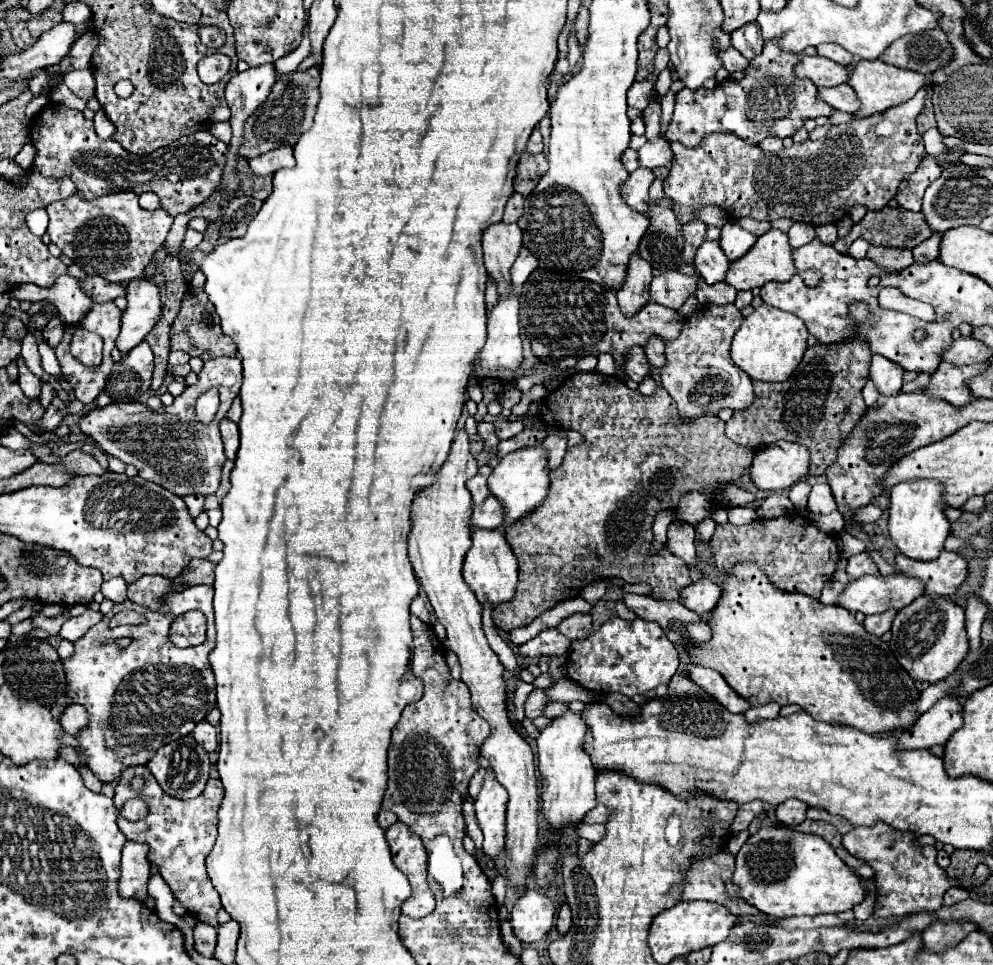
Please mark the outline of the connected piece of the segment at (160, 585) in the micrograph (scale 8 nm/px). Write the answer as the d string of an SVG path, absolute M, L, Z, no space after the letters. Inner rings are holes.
M142 576L136 580L136 584L128 586L128 600L146 606L150 610L158 610L162 606L164 594L174 592L170 580L164 580L162 576Z

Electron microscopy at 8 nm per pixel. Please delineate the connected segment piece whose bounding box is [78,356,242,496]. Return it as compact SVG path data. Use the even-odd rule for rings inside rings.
M220 356L204 362L194 386L186 386L182 396L174 398L174 404L160 410L150 410L138 402L114 402L104 408L94 408L84 414L78 422L80 430L94 438L94 442L110 456L122 460L124 464L134 464L140 478L168 488L176 496L186 494L214 494L220 486L222 466L226 462L218 422L226 416L232 400L238 396L242 386L242 366L240 358ZM216 388L220 394L220 406L210 424L202 424L196 418L194 404L198 396L206 390Z

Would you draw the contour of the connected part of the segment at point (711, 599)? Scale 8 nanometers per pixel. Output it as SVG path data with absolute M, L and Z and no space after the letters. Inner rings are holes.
M700 578L680 590L680 604L700 616L712 612L718 600L720 600L720 586L708 578Z

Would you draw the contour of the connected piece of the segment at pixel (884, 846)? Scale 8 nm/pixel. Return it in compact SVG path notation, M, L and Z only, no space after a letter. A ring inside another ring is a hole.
M808 808L806 814L810 820L824 820L838 828L842 836L842 846L856 858L864 860L874 870L874 880L878 888L878 902L874 908L874 914L880 918L888 916L906 916L906 914L918 914L918 912L934 912L942 906L942 896L948 888L962 888L960 880L948 878L946 870L942 870L936 864L936 848L934 846L920 846L916 836L900 830L892 830L890 826L884 826L878 822L872 828L854 828L846 818L834 816L826 812L824 808ZM852 830L852 832L850 832ZM848 832L848 834L846 834ZM912 844L912 846L910 846Z

